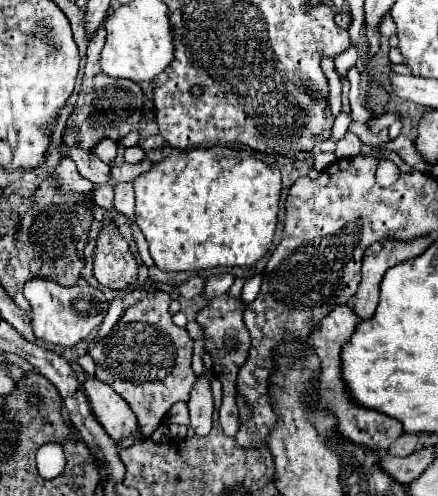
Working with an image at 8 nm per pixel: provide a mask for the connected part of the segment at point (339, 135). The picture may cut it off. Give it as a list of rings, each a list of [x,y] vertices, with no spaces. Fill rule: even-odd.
[[[340,113],[336,119],[334,119],[334,129],[332,129],[332,139],[334,141],[340,141],[344,139],[346,131],[348,131],[348,125],[352,123],[352,117],[346,115],[346,113]]]

